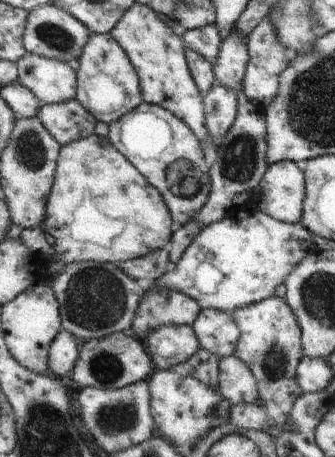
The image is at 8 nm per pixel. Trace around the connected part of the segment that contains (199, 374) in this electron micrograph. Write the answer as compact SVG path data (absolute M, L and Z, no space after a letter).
M198 349L186 362L173 366L172 371L183 377L202 381L212 389L218 388L220 358L207 350Z

